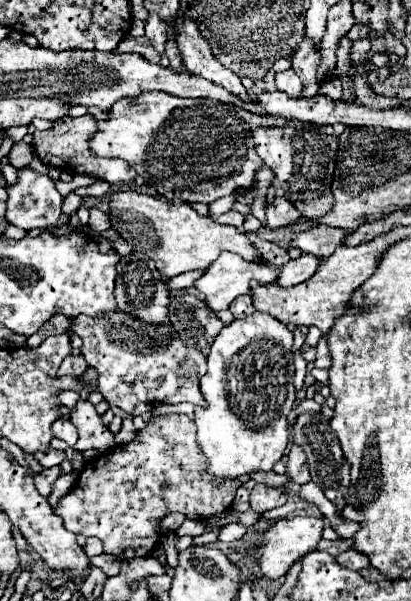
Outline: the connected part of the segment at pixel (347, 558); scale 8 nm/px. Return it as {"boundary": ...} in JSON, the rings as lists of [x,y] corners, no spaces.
{"boundary":[[[346,550],[344,554],[340,554],[336,558],[336,562],[350,570],[362,570],[362,568],[370,566],[370,560],[366,558],[366,554],[358,554],[358,550]]]}

